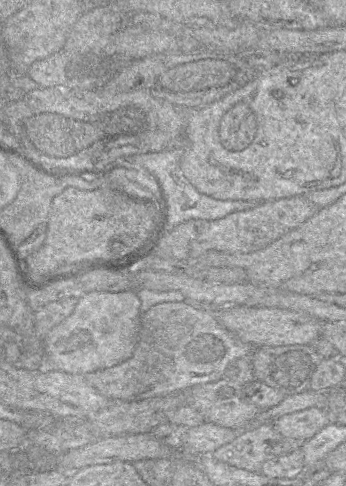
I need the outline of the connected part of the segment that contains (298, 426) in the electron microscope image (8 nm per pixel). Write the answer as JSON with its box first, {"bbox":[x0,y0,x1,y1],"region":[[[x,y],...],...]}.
{"bbox":[273,406,330,443],"region":[[[320,406],[287,414],[273,422],[275,429],[285,438],[301,443],[316,435],[330,424],[326,412]]]}

